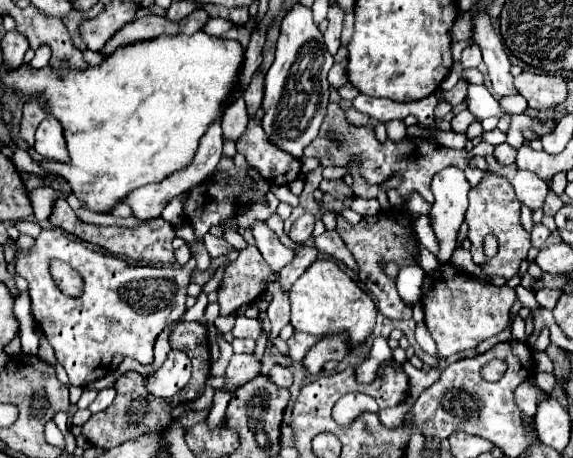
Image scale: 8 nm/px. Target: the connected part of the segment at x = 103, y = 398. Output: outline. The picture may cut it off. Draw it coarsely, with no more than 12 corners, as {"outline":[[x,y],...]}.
{"outline":[[113,387],[101,389],[89,405],[91,413],[105,411],[115,399]]}

